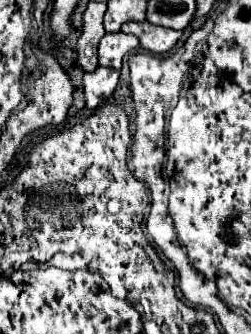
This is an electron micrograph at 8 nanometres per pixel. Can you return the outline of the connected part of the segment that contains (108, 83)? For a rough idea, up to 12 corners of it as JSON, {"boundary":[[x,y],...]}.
{"boundary":[[119,70],[85,72],[87,108],[101,106],[117,88]]}

